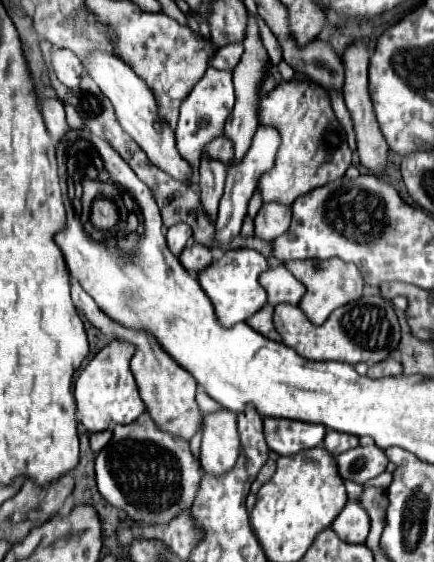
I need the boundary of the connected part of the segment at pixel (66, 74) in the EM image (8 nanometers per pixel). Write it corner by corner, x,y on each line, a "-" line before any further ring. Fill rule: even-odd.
54,50
52,52
52,66
54,66
54,72
56,72
58,80
64,86
76,88
80,84
84,66
72,50

